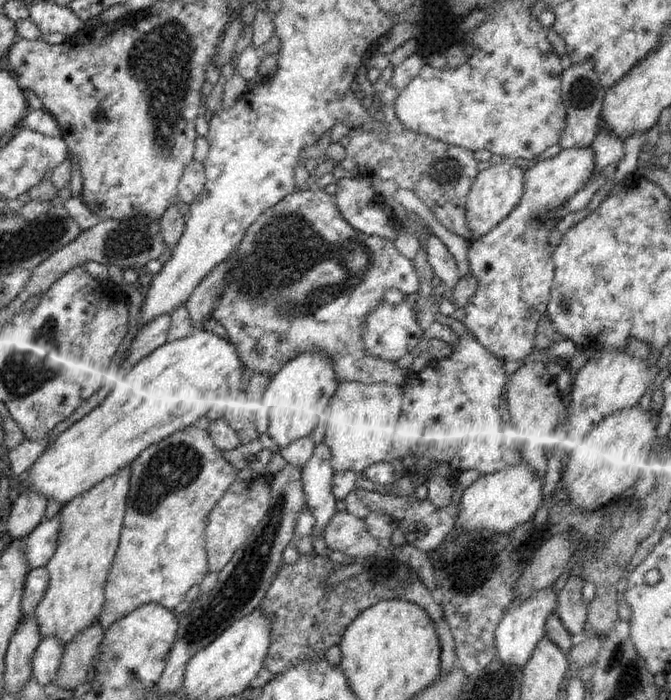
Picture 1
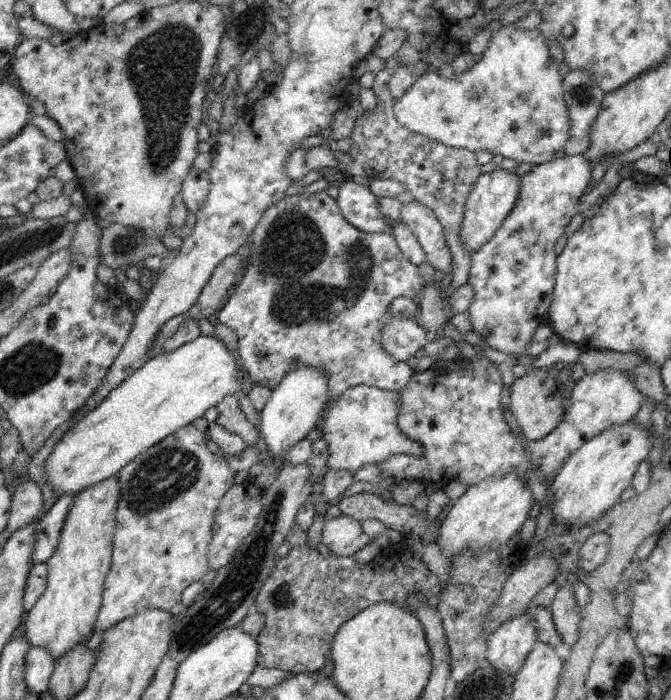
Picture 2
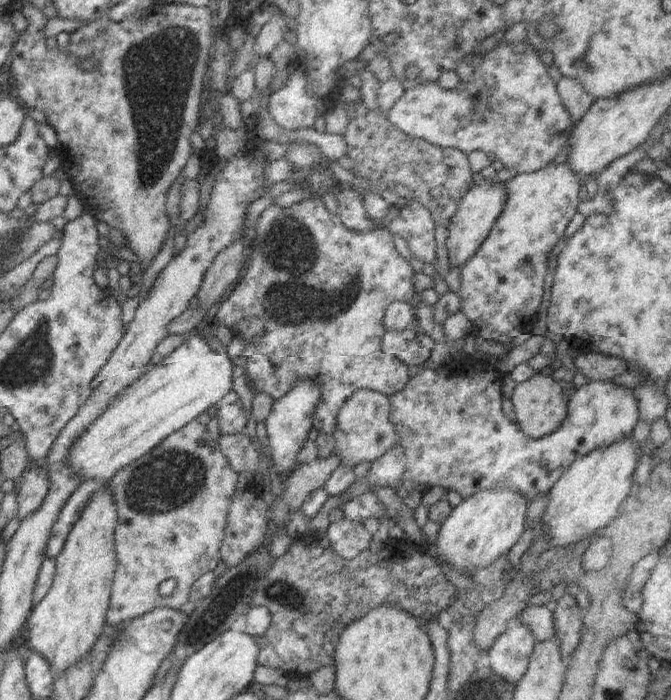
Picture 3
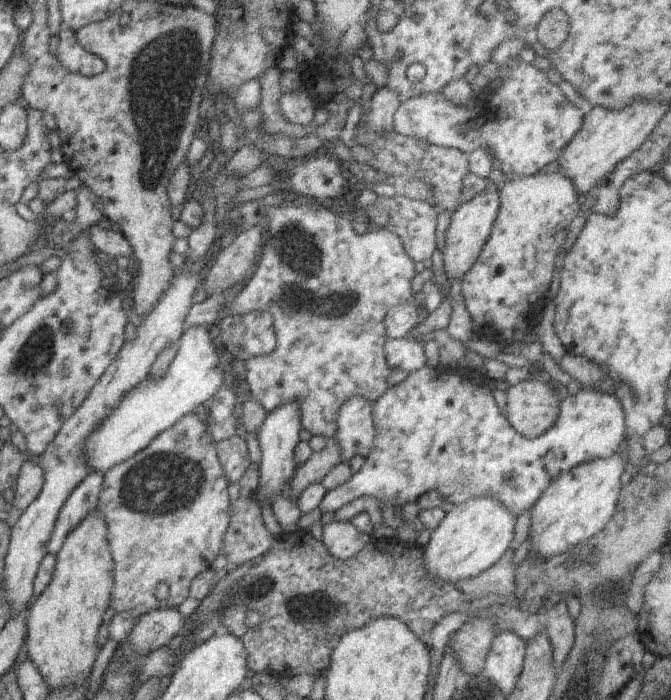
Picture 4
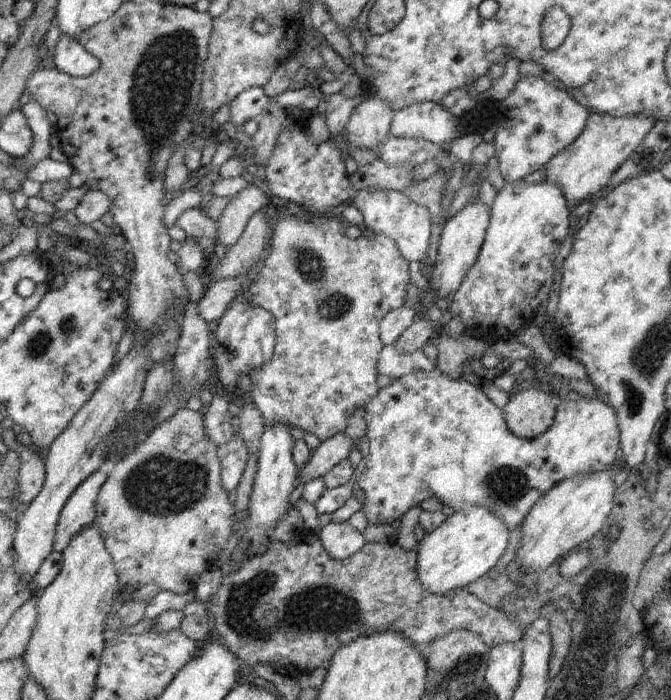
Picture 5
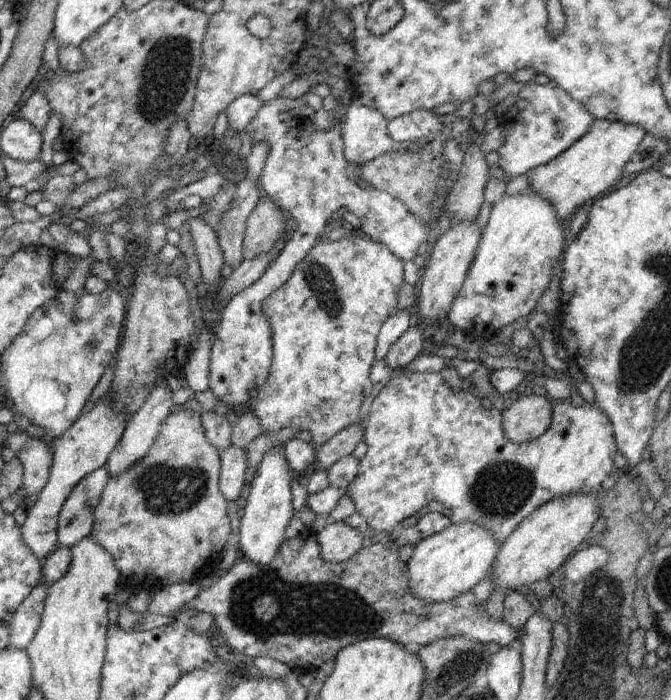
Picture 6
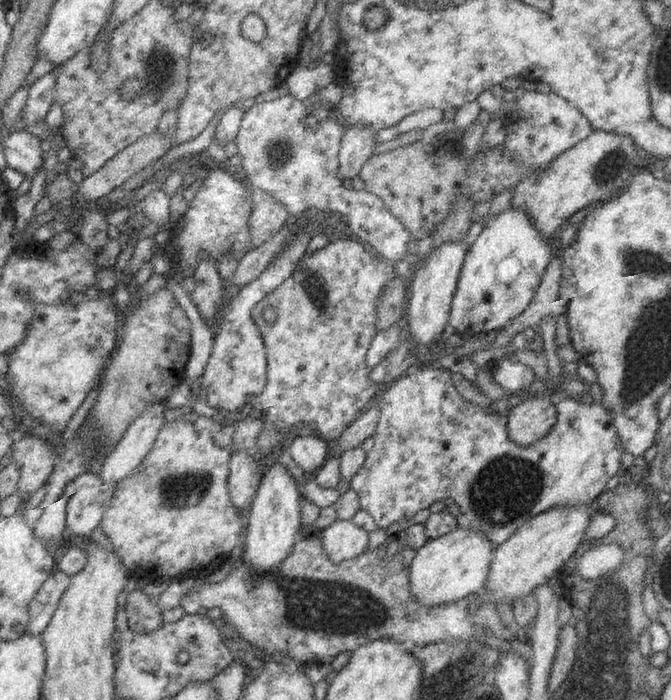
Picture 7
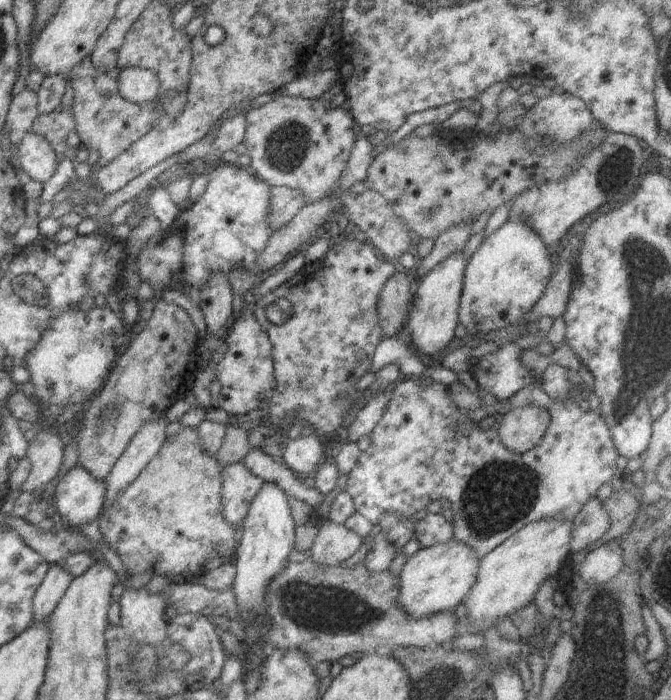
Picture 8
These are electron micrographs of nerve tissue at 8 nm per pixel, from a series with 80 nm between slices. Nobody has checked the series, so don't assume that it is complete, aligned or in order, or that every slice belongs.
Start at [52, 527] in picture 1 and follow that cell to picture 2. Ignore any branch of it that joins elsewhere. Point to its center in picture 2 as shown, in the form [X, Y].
[49, 529]

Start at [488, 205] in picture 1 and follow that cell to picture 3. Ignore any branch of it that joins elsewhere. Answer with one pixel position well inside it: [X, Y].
[480, 210]

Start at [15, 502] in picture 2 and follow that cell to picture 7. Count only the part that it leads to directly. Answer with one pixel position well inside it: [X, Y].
[37, 460]

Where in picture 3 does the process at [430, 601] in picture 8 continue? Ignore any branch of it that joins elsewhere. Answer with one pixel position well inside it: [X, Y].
[480, 530]

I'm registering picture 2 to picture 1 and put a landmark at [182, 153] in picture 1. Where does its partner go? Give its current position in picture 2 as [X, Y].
[185, 154]

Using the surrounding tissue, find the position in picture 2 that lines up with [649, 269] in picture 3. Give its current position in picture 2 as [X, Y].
[654, 268]

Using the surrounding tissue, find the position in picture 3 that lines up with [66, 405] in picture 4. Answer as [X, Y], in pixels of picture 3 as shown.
[71, 404]

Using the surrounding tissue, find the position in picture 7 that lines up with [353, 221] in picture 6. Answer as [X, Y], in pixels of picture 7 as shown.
[347, 224]

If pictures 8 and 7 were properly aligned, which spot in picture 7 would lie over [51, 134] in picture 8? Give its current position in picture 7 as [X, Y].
[45, 137]

